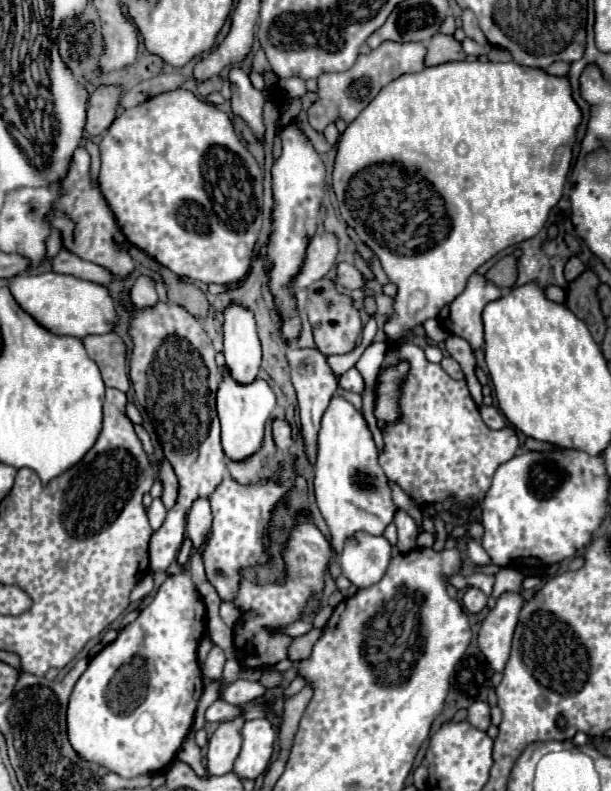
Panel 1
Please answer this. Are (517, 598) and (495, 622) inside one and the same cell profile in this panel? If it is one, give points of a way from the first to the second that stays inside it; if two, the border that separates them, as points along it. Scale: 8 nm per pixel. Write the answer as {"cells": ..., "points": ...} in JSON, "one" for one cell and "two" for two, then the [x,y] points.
{"cells":"one","points":[[495,616]]}

